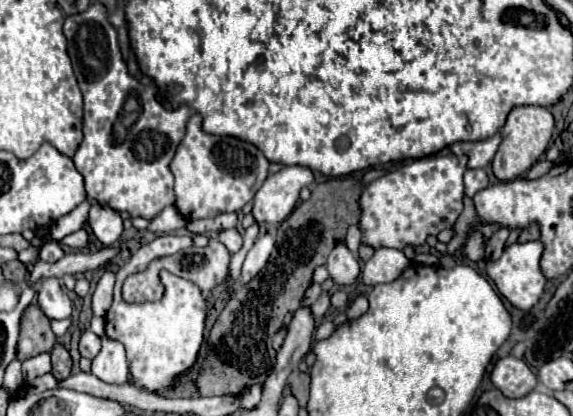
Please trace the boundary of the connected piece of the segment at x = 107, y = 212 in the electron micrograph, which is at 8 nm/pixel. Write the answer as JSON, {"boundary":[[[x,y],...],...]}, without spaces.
{"boundary":[[[98,203],[90,207],[88,225],[90,225],[92,233],[98,237],[98,241],[104,245],[116,243],[122,237],[122,229],[124,229],[120,213],[110,207],[98,205]]]}

